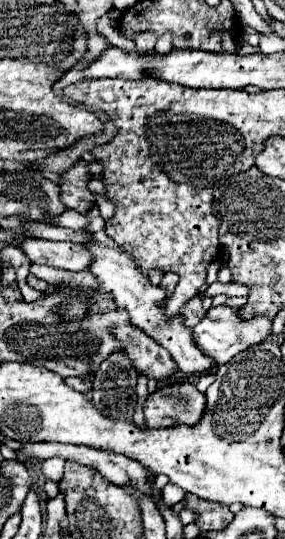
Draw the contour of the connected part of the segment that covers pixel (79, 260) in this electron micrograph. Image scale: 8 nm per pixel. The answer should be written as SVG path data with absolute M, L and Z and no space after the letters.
M23 239L21 249L33 263L53 265L69 271L87 271L93 263L93 255L85 245L77 243L57 243L47 239Z

